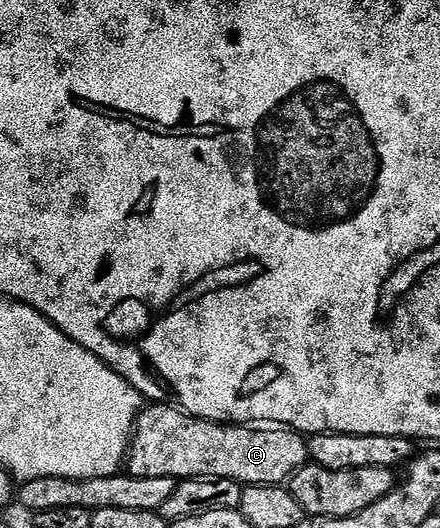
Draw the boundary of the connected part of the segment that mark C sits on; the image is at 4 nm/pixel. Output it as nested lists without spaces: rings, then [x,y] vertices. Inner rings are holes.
[[[150,403],[143,408],[138,415],[138,420],[134,422],[134,432],[130,438],[128,450],[128,473],[131,477],[176,477],[179,479],[232,479],[239,485],[282,485],[289,482],[290,477],[301,465],[308,461],[308,441],[303,434],[296,429],[285,427],[251,427],[249,425],[235,425],[233,423],[223,423],[221,421],[206,421],[203,417],[192,417],[189,413],[182,412],[181,409],[170,403]]]

